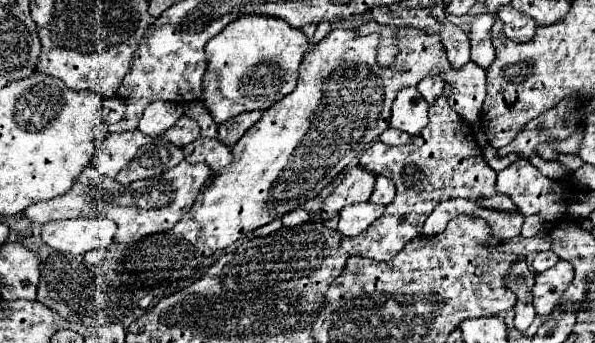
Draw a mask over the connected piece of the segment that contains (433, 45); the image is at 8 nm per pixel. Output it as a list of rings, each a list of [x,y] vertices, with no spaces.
[[[403,26],[395,30],[395,38],[399,42],[399,54],[393,66],[379,66],[377,62],[377,48],[381,36],[357,36],[353,30],[331,30],[327,38],[323,38],[317,46],[307,50],[303,58],[297,86],[291,94],[283,100],[273,104],[263,112],[263,118],[255,122],[233,146],[233,162],[225,166],[223,174],[213,176],[207,182],[205,190],[199,192],[197,200],[193,202],[189,216],[179,220],[171,230],[161,234],[151,234],[145,240],[139,240],[133,246],[123,248],[119,258],[119,268],[125,270],[125,282],[137,290],[153,290],[159,286],[175,286],[177,282],[193,276],[203,260],[207,260],[213,252],[223,250],[243,238],[245,234],[273,222],[281,220],[287,212],[303,206],[307,200],[315,198],[343,168],[347,168],[355,156],[361,156],[363,150],[375,142],[383,130],[389,126],[391,116],[391,102],[395,100],[399,88],[417,86],[423,76],[435,76],[443,72],[447,84],[453,86],[451,94],[451,108],[465,118],[467,122],[475,124],[479,120],[479,110],[485,100],[485,70],[479,68],[475,62],[465,64],[459,70],[449,66],[445,56],[443,44],[439,34],[427,34],[421,28]]]

